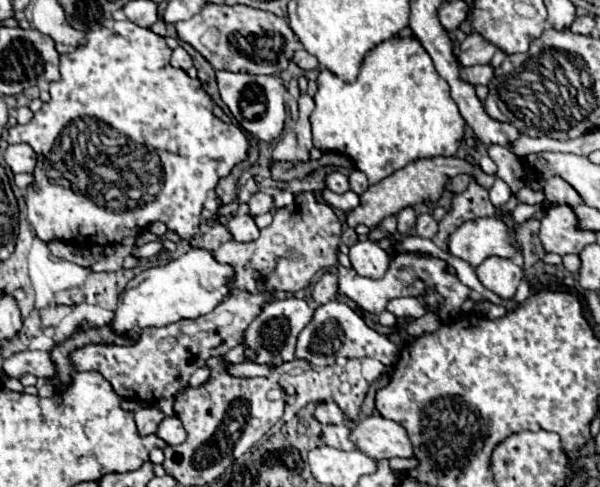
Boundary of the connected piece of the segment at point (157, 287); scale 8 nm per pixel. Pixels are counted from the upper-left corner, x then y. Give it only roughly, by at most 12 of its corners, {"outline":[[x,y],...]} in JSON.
{"outline":[[204,249],[136,275],[116,335],[210,313],[232,267]]}

